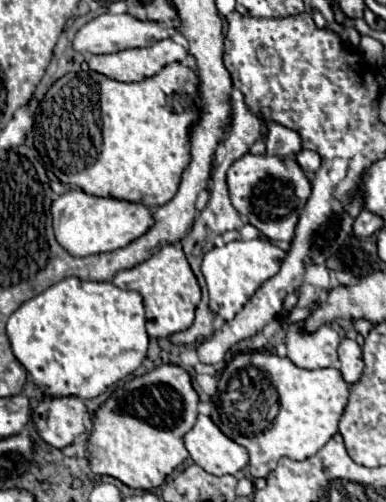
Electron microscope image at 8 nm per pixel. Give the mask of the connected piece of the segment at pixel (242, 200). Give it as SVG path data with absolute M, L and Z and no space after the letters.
M251 155L237 159L227 173L233 207L271 241L291 241L297 219L311 195L311 185L295 159Z

